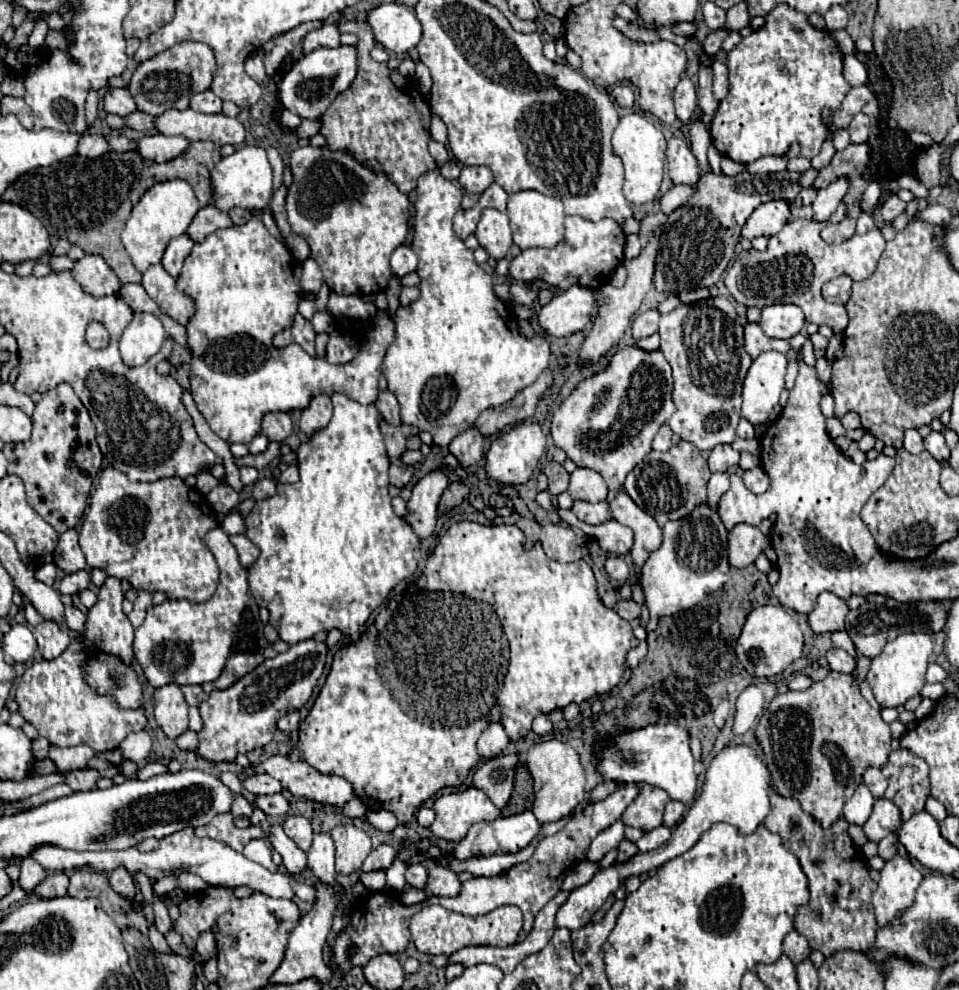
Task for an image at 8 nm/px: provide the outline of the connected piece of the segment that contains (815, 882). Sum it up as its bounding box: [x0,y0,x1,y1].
[764,789,876,957]

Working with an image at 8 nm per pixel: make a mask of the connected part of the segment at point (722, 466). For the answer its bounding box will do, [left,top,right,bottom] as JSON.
[708,445,738,473]

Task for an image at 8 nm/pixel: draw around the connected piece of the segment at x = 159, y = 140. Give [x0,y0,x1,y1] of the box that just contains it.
[138,135,190,163]

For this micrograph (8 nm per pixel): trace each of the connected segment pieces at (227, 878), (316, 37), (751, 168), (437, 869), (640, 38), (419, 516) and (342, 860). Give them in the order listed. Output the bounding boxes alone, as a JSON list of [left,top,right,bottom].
[[30,827,294,899],[304,23,340,53],[746,157,786,173],[426,863,460,897],[613,17,660,43],[404,469,448,539],[330,825,372,875]]

